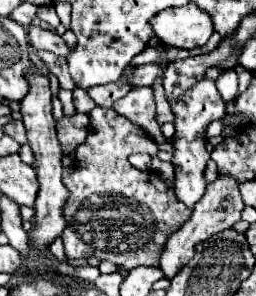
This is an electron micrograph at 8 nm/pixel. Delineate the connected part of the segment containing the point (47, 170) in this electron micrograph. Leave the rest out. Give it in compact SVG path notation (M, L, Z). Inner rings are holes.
M28 74L28 94L20 100L20 114L22 114L22 122L26 126L28 132L28 142L30 148L34 150L36 156L36 174L38 174L38 182L40 182L40 190L38 190L38 198L34 204L36 210L36 226L30 232L32 236L32 246L36 252L42 252L54 238L58 238L66 226L64 216L62 216L62 206L64 200L68 198L68 190L62 184L62 148L60 142L56 138L56 128L54 128L54 116L52 116L52 92L50 92L50 80L46 76L40 74Z

